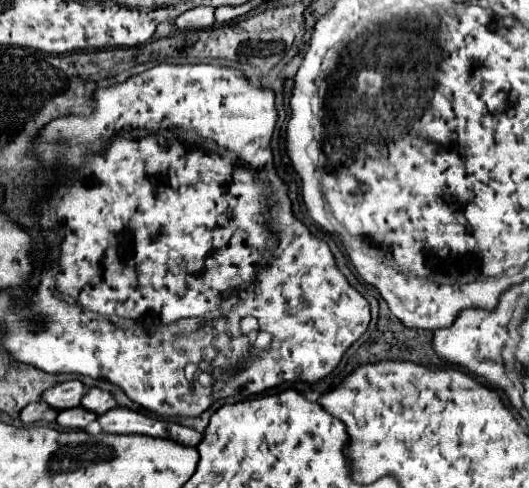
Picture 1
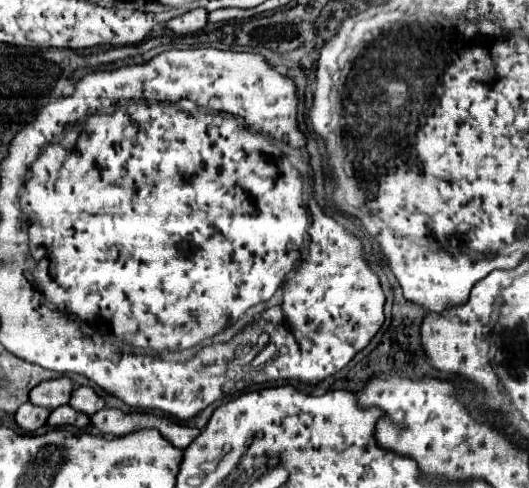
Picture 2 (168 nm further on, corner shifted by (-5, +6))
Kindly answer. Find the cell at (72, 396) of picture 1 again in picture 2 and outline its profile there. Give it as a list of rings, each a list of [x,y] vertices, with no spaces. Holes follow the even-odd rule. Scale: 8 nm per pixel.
[[[68,376],[54,378],[50,382],[42,382],[30,390],[30,402],[42,408],[58,408],[68,404],[72,392],[72,380]]]

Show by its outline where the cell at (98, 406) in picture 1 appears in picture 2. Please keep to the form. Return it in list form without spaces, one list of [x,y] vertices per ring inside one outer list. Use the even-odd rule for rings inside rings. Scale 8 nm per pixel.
[[[90,386],[74,388],[68,404],[74,406],[76,410],[80,410],[80,412],[86,412],[88,416],[92,416],[92,414],[96,414],[98,410],[104,408],[104,400]]]

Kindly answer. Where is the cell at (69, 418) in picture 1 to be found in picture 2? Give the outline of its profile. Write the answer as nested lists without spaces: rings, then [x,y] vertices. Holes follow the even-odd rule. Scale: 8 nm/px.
[[[68,404],[62,406],[62,408],[56,408],[50,412],[48,420],[46,420],[48,426],[52,428],[60,428],[60,426],[74,426],[74,428],[86,428],[90,424],[90,418],[74,408],[70,408]]]

